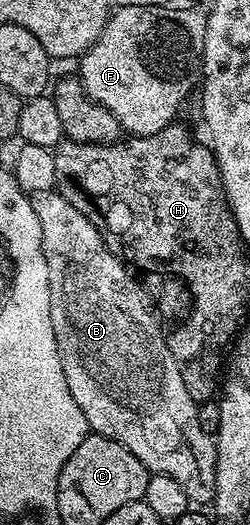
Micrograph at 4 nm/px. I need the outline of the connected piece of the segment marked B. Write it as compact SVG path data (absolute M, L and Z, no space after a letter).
M55 189L37 191L31 196L31 200L34 213L38 213L38 225L42 225L42 253L46 257L46 273L50 277L50 321L54 329L58 357L62 361L62 373L66 373L66 385L70 389L70 397L78 401L78 409L82 409L82 417L86 417L89 428L95 434L104 435L107 439L118 441L118 445L130 449L130 453L134 453L134 457L138 457L138 461L142 461L142 465L152 475L165 475L178 481L178 485L182 485L186 493L189 504L211 504L216 489L216 441L209 432L208 435L204 432L204 427L200 424L200 411L196 408L199 407L197 400L192 399L190 393L186 393L186 381L182 381L182 373L178 373L178 361L174 361L170 349L166 349L166 341L160 331L157 316L144 294L143 287L124 260L119 259L109 249L99 226L78 209L74 209L74 205L70 205L70 201L66 201L66 197L62 197L59 191Z

